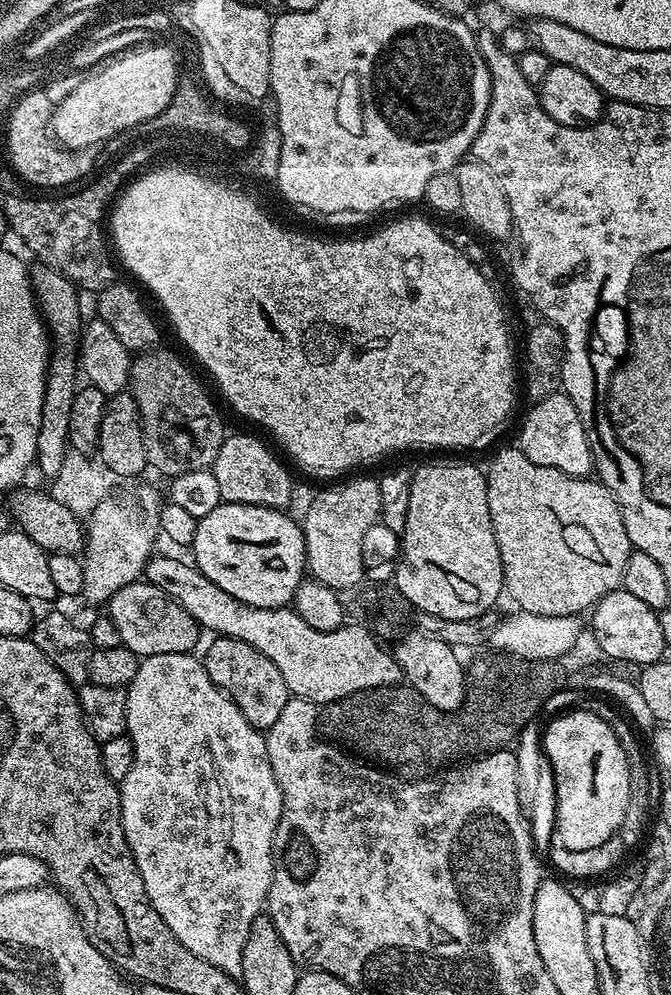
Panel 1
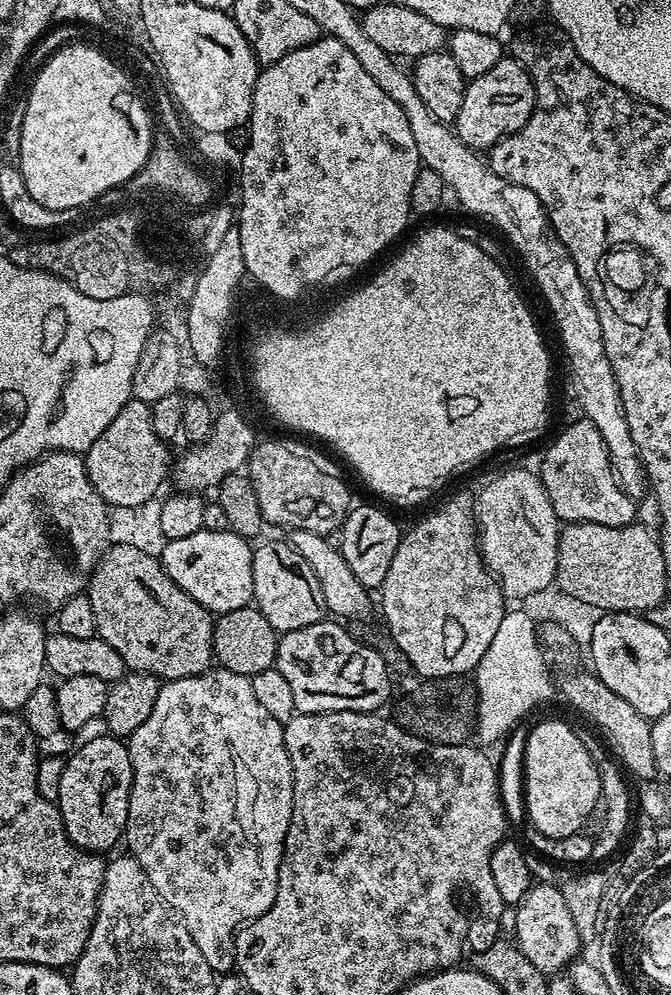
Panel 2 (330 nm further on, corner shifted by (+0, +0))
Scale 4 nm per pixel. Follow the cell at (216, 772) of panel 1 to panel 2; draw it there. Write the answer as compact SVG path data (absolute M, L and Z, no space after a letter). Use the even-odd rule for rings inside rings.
M221 666L191 676L178 678L162 683L155 699L154 710L146 722L134 730L126 740L130 762L132 763L132 789L128 803L128 817L124 827L123 839L128 840L127 851L146 870L146 878L154 882L154 890L170 902L170 906L180 915L181 922L190 930L190 938L194 938L194 946L202 950L202 958L217 974L228 974L236 967L236 934L245 924L252 923L270 906L274 906L278 894L278 874L280 863L284 857L284 839L292 817L292 767L284 741L284 726L269 714L254 695L254 686L249 677L232 673Z

